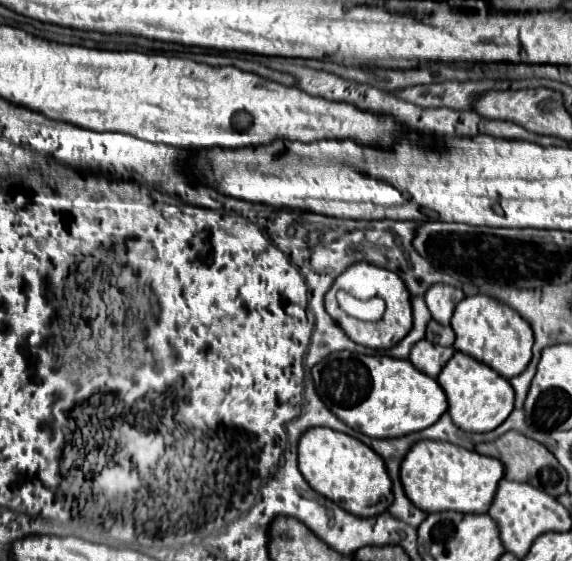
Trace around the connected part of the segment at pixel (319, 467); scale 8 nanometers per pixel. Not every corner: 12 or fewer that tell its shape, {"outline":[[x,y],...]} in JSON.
{"outline":[[331,428],[299,440],[313,490],[353,516],[391,502],[383,458]]}

